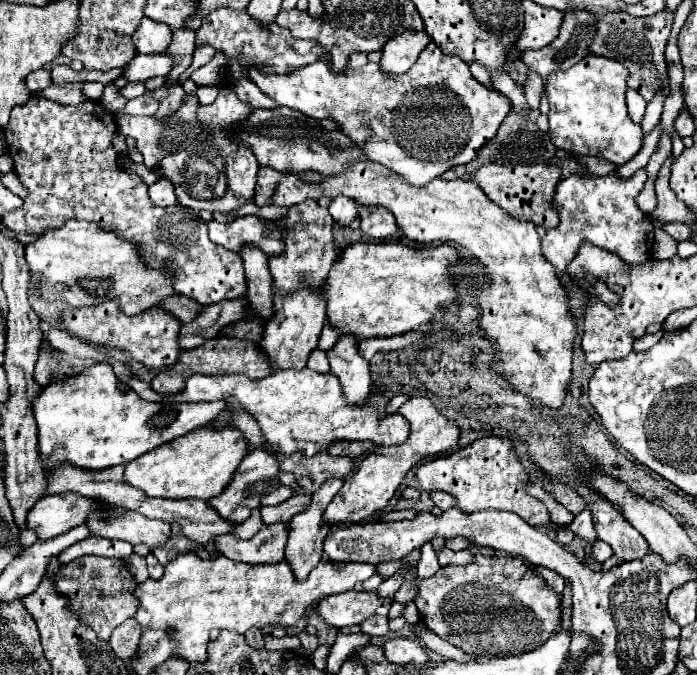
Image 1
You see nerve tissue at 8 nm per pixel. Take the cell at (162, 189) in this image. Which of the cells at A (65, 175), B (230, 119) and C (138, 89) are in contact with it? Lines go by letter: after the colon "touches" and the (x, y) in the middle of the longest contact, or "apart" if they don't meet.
A: touches (156, 204)
B: touches (173, 188)
C: apart

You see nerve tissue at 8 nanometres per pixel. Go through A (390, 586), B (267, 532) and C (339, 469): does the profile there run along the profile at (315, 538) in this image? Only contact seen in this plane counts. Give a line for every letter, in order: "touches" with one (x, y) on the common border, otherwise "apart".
A: apart
B: touches (286, 541)
C: touches (325, 480)

